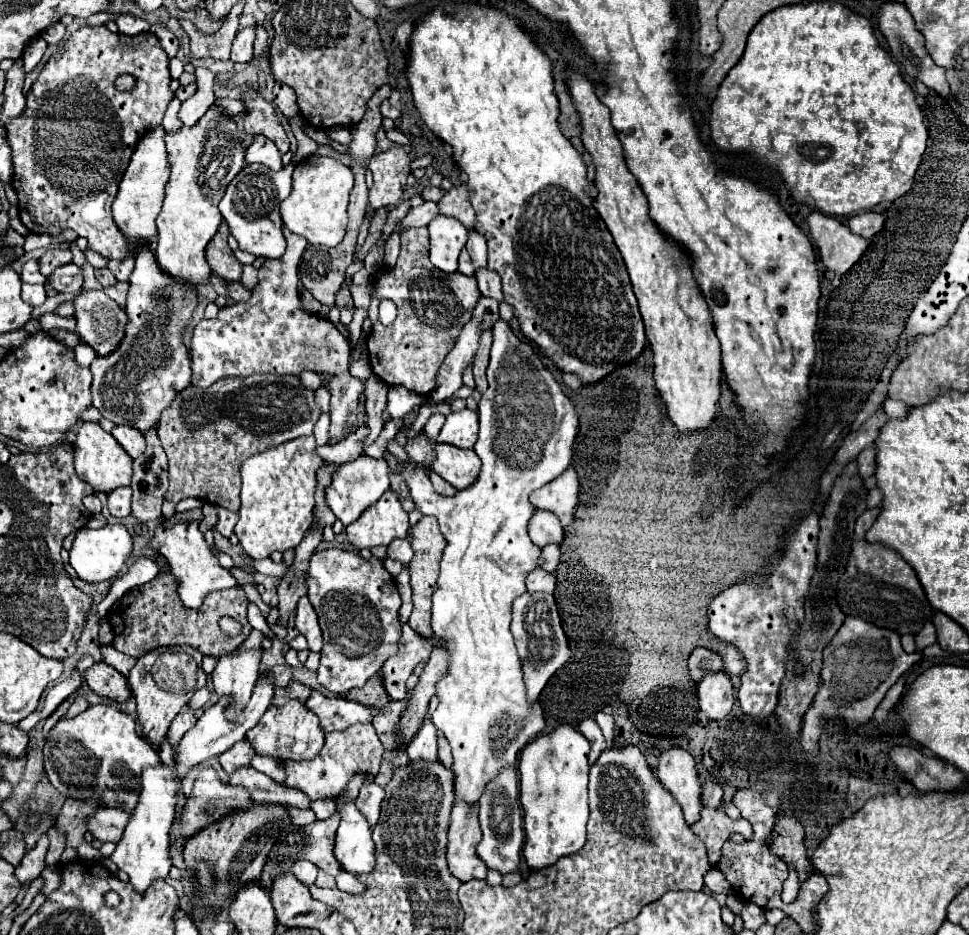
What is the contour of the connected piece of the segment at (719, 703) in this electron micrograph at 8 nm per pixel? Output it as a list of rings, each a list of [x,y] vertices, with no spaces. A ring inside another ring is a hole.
[[[711,673],[709,677],[703,677],[701,683],[697,685],[697,697],[699,697],[699,707],[701,711],[711,719],[719,721],[723,719],[733,703],[733,685],[727,673]]]

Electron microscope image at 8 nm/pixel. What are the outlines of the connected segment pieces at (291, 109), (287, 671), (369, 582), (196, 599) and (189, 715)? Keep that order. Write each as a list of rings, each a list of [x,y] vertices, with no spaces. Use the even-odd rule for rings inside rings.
[[[275,85],[275,89],[273,89],[273,101],[275,101],[277,109],[279,109],[285,117],[299,115],[299,113],[297,113],[297,105],[295,105],[295,95],[293,95],[293,91],[287,89],[285,85]]]
[[[287,665],[273,667],[273,677],[275,677],[275,687],[287,687],[287,683],[293,679],[291,667],[287,667]]]
[[[323,549],[311,557],[307,589],[323,629],[321,665],[317,669],[319,683],[335,695],[363,687],[379,673],[387,657],[397,653],[401,597],[393,575],[383,567],[383,559],[363,559],[359,553]]]
[[[179,521],[173,527],[165,527],[165,525],[155,527],[155,533],[151,537],[151,549],[155,549],[155,553],[167,559],[171,573],[179,579],[177,593],[185,607],[199,607],[207,593],[215,589],[229,589],[237,585],[231,571],[223,569],[219,559],[213,557],[213,553],[209,551],[205,537],[199,531],[199,521],[191,521],[191,523]]]
[[[185,705],[177,713],[177,717],[173,719],[173,723],[171,723],[171,729],[169,729],[169,735],[167,735],[169,737],[169,743],[175,747],[181,741],[181,737],[187,733],[187,729],[191,729],[195,723],[197,723],[195,711],[189,705]]]

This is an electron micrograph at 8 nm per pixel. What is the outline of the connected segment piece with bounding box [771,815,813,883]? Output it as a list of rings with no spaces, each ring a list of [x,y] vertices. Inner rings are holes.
[[[785,815],[777,817],[775,831],[771,837],[771,849],[783,863],[797,871],[799,883],[805,883],[811,877],[813,867],[805,857],[803,827],[797,823],[797,819]]]

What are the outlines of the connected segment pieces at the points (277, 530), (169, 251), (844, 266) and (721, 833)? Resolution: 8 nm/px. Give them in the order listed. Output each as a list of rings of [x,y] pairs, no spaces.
[[[297,437],[273,449],[249,457],[241,467],[241,509],[235,525],[239,545],[251,559],[265,559],[273,551],[287,551],[301,543],[313,519],[317,469],[323,459],[317,455],[315,437]]]
[[[211,107],[193,127],[181,127],[179,131],[165,133],[165,145],[169,151],[169,179],[165,183],[163,209],[157,217],[159,241],[155,259],[163,273],[179,283],[193,287],[209,283],[213,271],[205,259],[205,247],[213,239],[223,221],[217,205],[225,195],[231,179],[245,165],[245,149],[241,149],[241,131],[229,115],[223,115],[219,107]]]
[[[819,211],[809,215],[809,231],[819,247],[821,263],[835,273],[847,273],[869,247],[869,239],[851,233],[847,225]]]
[[[701,809],[701,819],[691,825],[691,831],[707,845],[711,865],[719,861],[721,845],[729,839],[729,835],[741,833],[745,839],[753,835],[749,821],[731,819],[725,815],[723,809]]]

